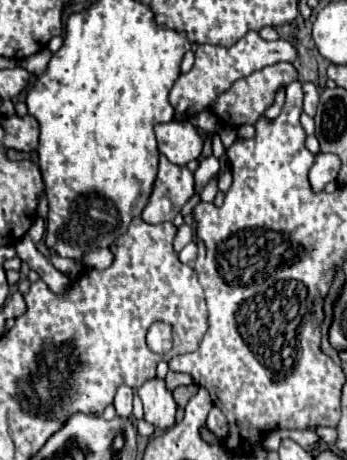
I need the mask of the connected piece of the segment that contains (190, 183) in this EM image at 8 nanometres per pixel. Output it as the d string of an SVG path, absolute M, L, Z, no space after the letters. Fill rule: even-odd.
M161 154L153 192L147 206L141 212L141 220L147 224L161 224L173 220L193 194L195 194L193 172L187 166L171 164Z

